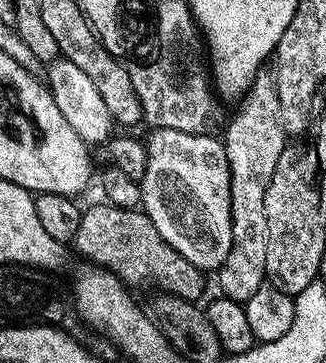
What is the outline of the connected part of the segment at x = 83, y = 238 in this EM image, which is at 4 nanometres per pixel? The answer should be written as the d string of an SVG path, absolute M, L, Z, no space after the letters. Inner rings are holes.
M99 202L89 209L83 211L80 218L80 230L76 230L72 241L72 248L75 248L80 255L91 265L107 268L108 271L114 272L121 278L123 284L131 289L137 290L145 284L151 284L154 290L165 290L174 296L187 301L201 301L202 291L206 288L206 280L203 269L196 267L184 254L180 254L164 238L160 238L160 230L152 226L152 222L146 217L145 212L138 208L118 208L114 204Z

